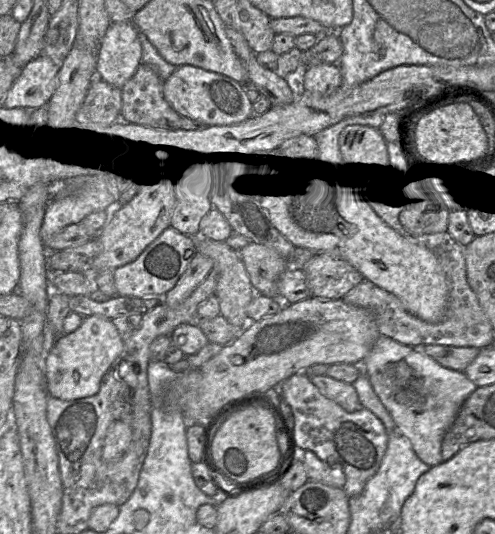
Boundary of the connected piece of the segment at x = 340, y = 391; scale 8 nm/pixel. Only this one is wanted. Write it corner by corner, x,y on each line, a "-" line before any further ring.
316,375
310,379
323,395
336,402
347,412
355,412
363,408
353,384
328,375

